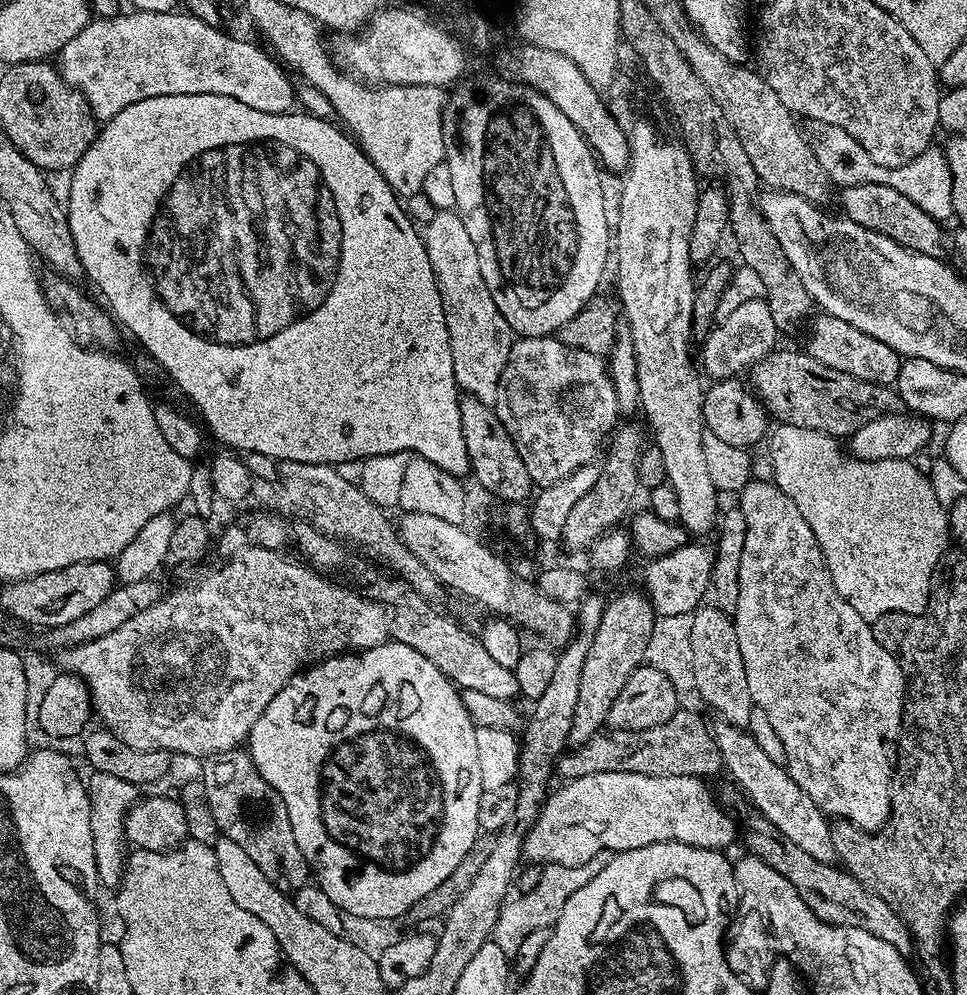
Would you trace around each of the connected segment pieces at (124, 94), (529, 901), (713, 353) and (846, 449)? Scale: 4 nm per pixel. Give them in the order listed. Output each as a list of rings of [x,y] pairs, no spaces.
[[[132,10],[129,13],[129,16],[117,14],[108,19],[93,19],[78,34],[74,34],[74,38],[70,38],[70,42],[66,42],[66,46],[58,53],[60,77],[71,88],[76,88],[83,94],[97,121],[112,120],[119,112],[126,110],[126,106],[134,102],[178,94],[229,96],[238,102],[246,102],[246,106],[262,110],[266,114],[287,112],[293,107],[294,88],[292,92],[292,82],[286,74],[288,72],[258,45],[251,44],[248,40],[235,40],[234,37],[219,32],[221,29],[217,25],[202,22],[189,16],[184,10],[170,12]]]
[[[599,852],[592,856],[590,862],[580,866],[564,866],[562,864],[550,864],[542,868],[542,878],[539,885],[529,893],[522,893],[515,898],[509,899],[500,910],[500,917],[496,923],[496,929],[492,932],[491,939],[509,958],[514,957],[514,968],[520,974],[527,974],[534,970],[534,962],[538,962],[538,954],[542,954],[542,946],[546,946],[549,929],[555,924],[562,914],[562,906],[598,874],[598,870],[606,867],[610,859],[609,853]]]
[[[763,297],[751,299],[738,306],[729,318],[717,323],[705,337],[702,348],[702,364],[711,379],[733,379],[742,370],[747,371],[776,347],[780,329],[770,313],[768,301]]]
[[[777,423],[771,429],[770,440],[771,436],[776,464],[780,467],[778,479],[794,494],[814,534],[822,562],[826,562],[830,582],[834,582],[834,590],[838,590],[841,598],[865,618],[878,617],[897,606],[923,608],[936,589],[944,556],[946,560],[946,496],[936,481],[933,465],[920,460],[924,458],[915,452],[865,450],[850,436],[827,436],[825,432],[793,424]]]

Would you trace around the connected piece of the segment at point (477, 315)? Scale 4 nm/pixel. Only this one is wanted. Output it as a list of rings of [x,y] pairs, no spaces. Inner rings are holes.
[[[437,209],[434,218],[423,227],[422,235],[439,298],[442,299],[457,387],[467,395],[478,397],[482,403],[493,405],[499,376],[514,341],[513,330],[490,295],[481,276],[474,242],[455,209]]]

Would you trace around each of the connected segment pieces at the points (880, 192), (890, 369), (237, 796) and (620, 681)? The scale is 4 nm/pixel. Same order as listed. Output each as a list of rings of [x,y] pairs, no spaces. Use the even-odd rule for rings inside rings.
[[[860,184],[841,187],[840,204],[843,215],[888,238],[894,238],[904,248],[921,252],[927,256],[940,256],[944,248],[944,232],[941,221],[932,217],[921,206],[916,206],[910,198],[886,185]]]
[[[825,314],[818,315],[816,321],[811,321],[812,329],[808,332],[806,351],[818,362],[830,366],[834,370],[842,370],[859,380],[875,384],[895,385],[901,368],[902,357],[885,342],[855,329],[850,322]]]
[[[243,747],[214,754],[203,761],[202,779],[206,786],[206,798],[214,814],[214,822],[220,828],[220,836],[238,842],[250,858],[254,858],[258,870],[278,886],[278,890],[295,894],[310,880],[310,869],[298,842],[294,842],[294,830],[290,830],[290,818],[282,798],[258,774],[252,757]]]
[[[643,591],[620,592],[613,600],[604,605],[602,622],[588,647],[588,657],[582,665],[582,679],[578,686],[578,706],[574,706],[574,722],[570,726],[568,743],[581,746],[597,736],[608,723],[610,706],[614,706],[614,698],[622,694],[626,686],[626,678],[634,674],[634,670],[645,663],[647,642],[657,618],[651,602]]]

